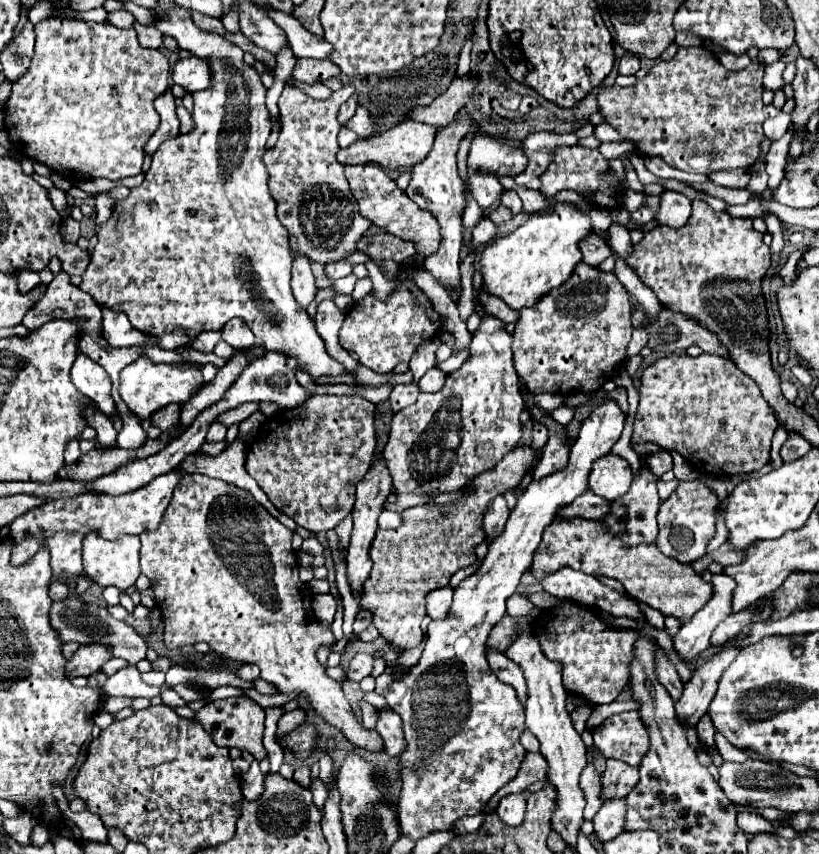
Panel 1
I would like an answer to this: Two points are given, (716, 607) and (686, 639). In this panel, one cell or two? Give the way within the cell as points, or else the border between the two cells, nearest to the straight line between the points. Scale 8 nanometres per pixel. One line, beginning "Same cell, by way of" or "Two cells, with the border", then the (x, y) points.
Same cell, by way of (711, 622)

